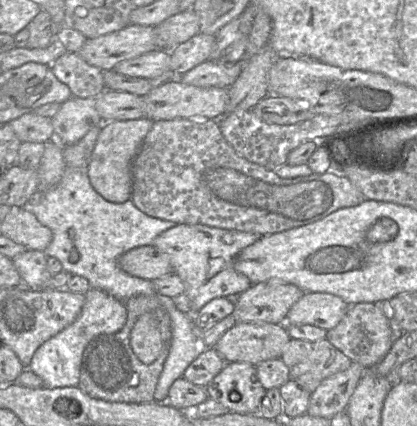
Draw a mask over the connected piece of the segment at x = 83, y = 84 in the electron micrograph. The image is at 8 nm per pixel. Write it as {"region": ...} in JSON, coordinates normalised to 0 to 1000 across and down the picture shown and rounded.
{"region":[[[156,122],[120,157],[137,185],[168,207],[173,228],[230,230],[254,211],[249,167],[209,148],[187,124]]]}

